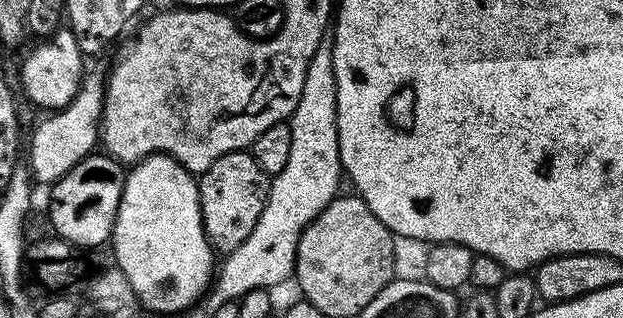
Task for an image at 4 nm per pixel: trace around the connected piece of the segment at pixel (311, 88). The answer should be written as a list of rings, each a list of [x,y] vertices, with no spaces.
[[[322,42],[312,61],[308,61],[304,90],[300,92],[300,101],[288,122],[292,129],[288,161],[284,169],[271,178],[264,213],[260,213],[256,229],[248,233],[248,241],[221,260],[216,275],[219,300],[237,301],[252,289],[275,289],[286,278],[289,280],[294,274],[296,249],[304,229],[339,194],[338,182],[343,182],[344,172],[338,152],[333,42]]]

